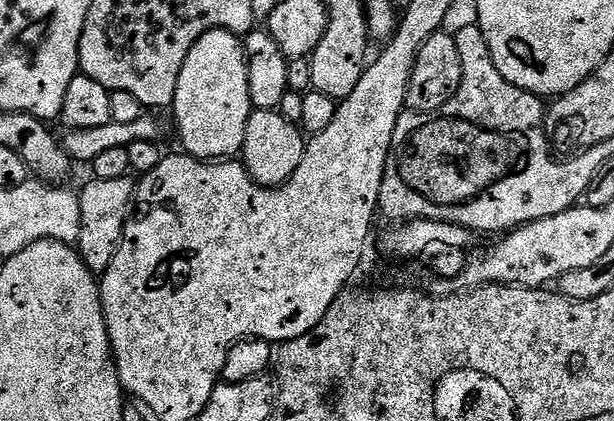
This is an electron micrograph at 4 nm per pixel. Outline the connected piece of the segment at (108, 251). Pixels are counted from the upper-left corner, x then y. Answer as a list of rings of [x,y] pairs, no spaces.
[[[126,176],[119,180],[89,180],[79,190],[81,200],[81,231],[75,246],[81,255],[83,264],[94,276],[103,276],[111,268],[117,250],[125,235],[125,223],[131,217],[131,207],[135,202],[135,182]]]

